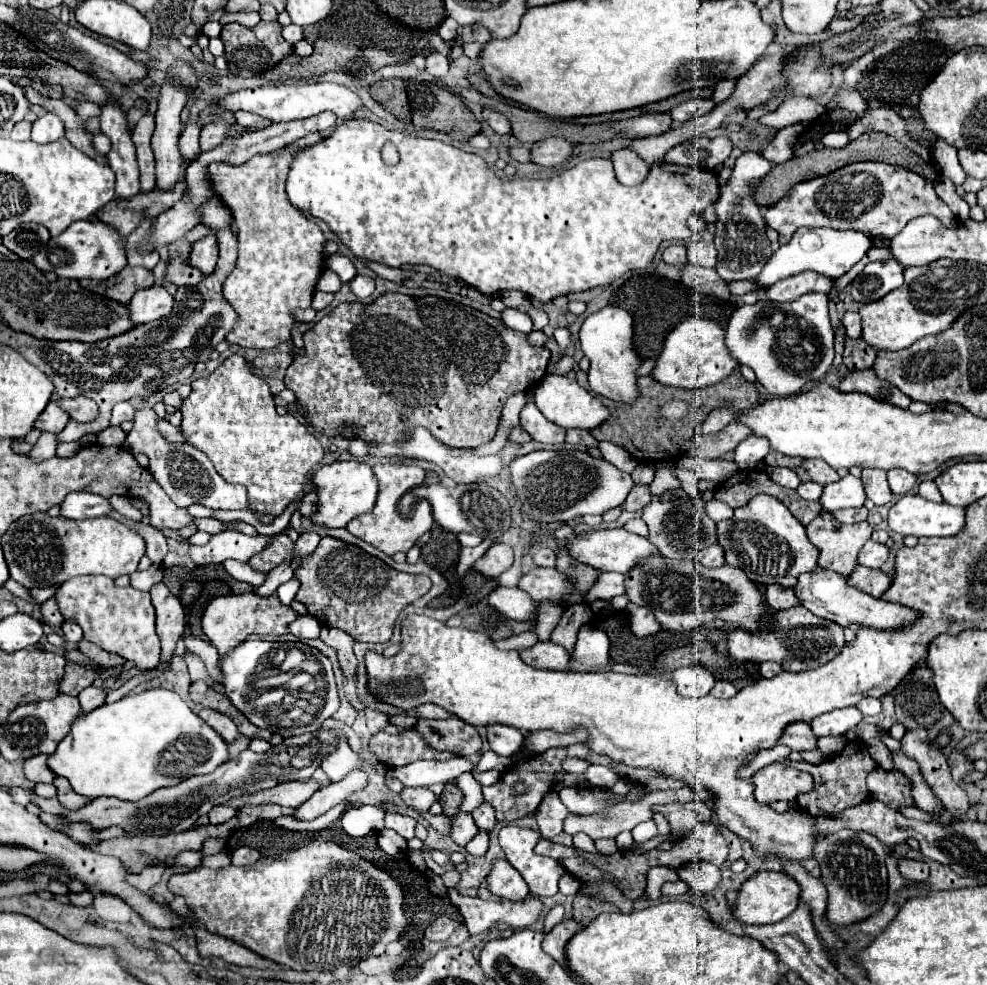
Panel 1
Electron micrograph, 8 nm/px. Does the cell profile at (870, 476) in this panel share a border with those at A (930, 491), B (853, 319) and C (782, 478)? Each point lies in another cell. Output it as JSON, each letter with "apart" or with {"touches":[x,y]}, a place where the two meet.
{"A":"apart","B":"apart","C":"apart"}

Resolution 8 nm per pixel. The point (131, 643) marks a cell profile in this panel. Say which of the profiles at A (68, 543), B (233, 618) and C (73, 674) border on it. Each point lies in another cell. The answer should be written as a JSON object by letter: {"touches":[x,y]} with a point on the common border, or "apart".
{"A":{"touches":[85,575]},"B":"apart","C":"apart"}

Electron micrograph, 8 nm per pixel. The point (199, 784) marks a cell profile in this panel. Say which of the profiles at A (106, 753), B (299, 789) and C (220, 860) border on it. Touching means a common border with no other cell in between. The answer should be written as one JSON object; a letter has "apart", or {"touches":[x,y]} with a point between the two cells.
{"A":{"touches":[161,787]},"B":{"touches":[267,788]},"C":"apart"}

